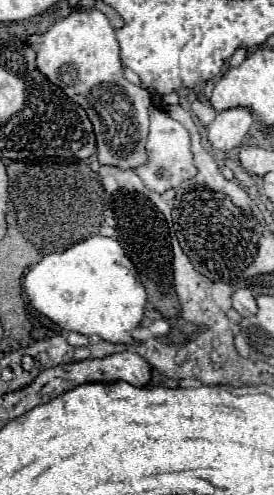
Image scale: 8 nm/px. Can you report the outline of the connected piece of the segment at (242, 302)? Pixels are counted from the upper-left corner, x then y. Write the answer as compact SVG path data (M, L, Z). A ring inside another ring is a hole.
M239 289L231 295L233 301L233 309L241 315L241 317L251 317L257 313L257 305L255 305L255 297L251 295L249 289Z

